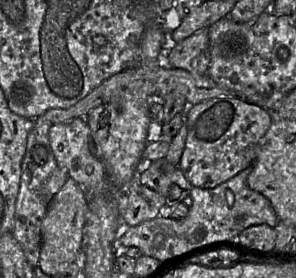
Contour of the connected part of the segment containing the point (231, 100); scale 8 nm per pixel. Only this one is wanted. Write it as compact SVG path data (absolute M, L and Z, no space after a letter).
M217 97L189 105L185 113L187 138L177 165L192 186L211 189L254 164L260 141L274 114L238 97Z

